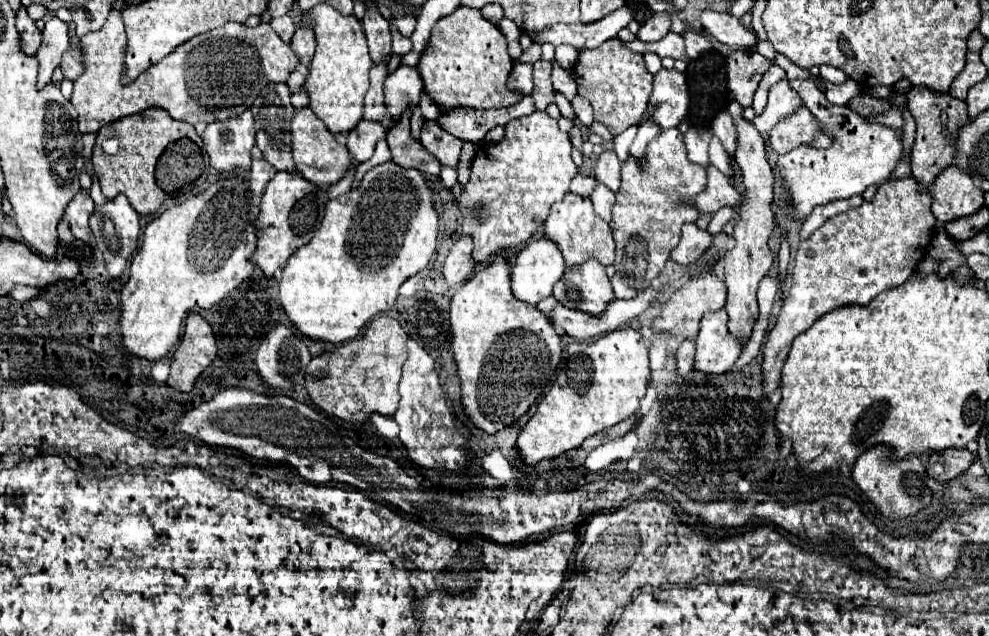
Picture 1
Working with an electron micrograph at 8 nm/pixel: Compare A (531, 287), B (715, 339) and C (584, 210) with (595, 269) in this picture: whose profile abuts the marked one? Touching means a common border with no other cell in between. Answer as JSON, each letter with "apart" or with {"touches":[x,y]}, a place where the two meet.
{"A":{"touches":[556,282]},"B":"apart","C":{"touches":[585,261]}}

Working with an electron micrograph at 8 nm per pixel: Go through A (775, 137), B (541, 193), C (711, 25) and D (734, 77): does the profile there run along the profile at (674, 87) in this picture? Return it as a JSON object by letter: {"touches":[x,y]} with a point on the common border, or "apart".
{"A":"apart","B":"apart","C":"apart","D":"apart"}

